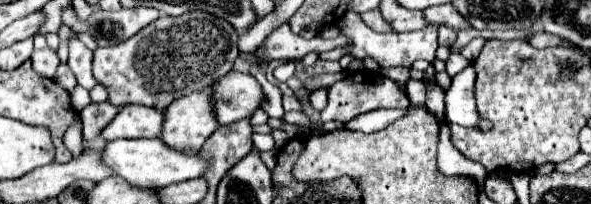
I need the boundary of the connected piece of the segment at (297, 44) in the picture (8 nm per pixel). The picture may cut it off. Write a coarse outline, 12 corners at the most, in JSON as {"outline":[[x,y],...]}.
{"outline":[[289,23],[279,25],[257,49],[257,61],[301,59],[311,51],[347,44],[335,39],[307,39],[295,35]]}

